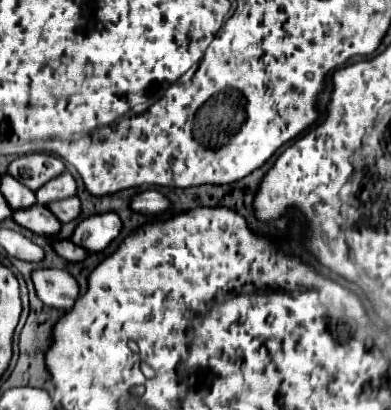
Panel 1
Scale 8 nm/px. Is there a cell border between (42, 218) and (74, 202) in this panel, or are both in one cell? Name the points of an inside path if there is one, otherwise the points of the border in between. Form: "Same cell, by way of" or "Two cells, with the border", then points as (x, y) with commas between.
Two cells, with the border (48, 206), (48, 209), (50, 209), (50, 211), (63, 224)

